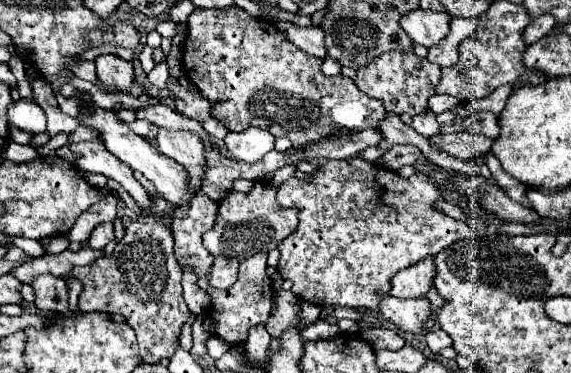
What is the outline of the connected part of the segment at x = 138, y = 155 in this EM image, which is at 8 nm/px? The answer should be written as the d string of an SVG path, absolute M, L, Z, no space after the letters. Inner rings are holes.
M85 95L85 101L89 101L89 105L93 107L93 115L87 117L83 121L83 125L87 127L93 127L101 133L101 141L107 145L107 149L117 157L121 159L125 165L129 165L131 169L143 173L157 189L157 195L165 197L167 203L171 205L177 205L177 207L187 207L195 193L191 193L191 185L187 185L187 169L183 169L183 165L179 165L177 161L171 161L169 157L163 157L163 153L159 153L157 147L153 147L149 141L145 141L143 137L135 135L131 129L127 129L111 111L105 111L105 109L99 109L93 105L93 101L89 99L89 95Z

